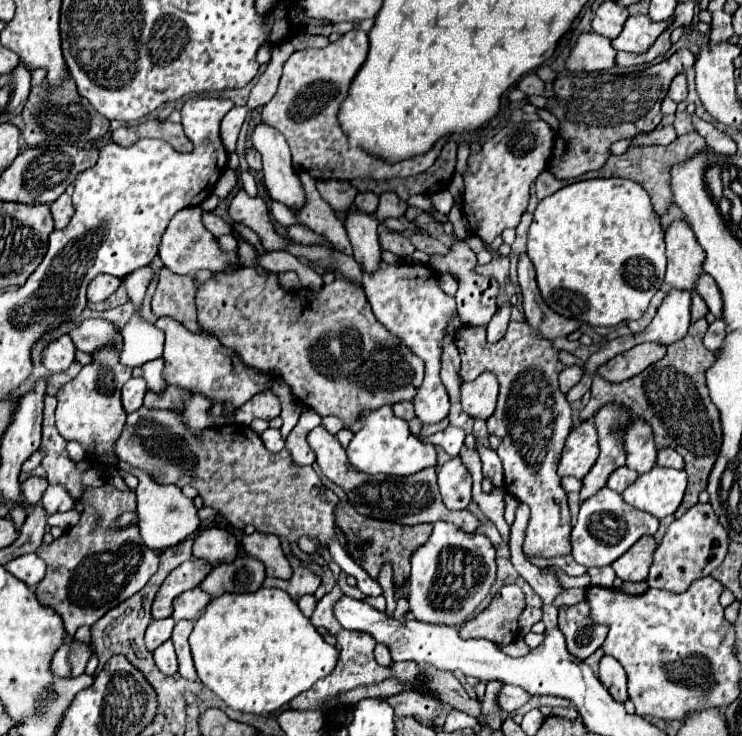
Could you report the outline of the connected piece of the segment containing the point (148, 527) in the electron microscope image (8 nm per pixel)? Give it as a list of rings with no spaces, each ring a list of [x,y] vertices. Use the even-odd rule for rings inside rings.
[[[106,454],[100,460],[96,461],[95,468],[100,467],[104,470],[107,464],[120,470],[126,470],[130,474],[134,474],[138,478],[138,488],[136,488],[136,498],[138,498],[138,516],[140,516],[140,534],[142,540],[148,548],[152,550],[166,550],[168,546],[176,546],[178,542],[182,542],[186,536],[190,536],[198,526],[200,526],[200,518],[198,518],[198,510],[194,506],[194,502],[190,498],[186,498],[182,494],[182,490],[178,486],[164,486],[154,482],[154,478],[138,468],[132,468],[128,464],[124,464],[115,455]]]

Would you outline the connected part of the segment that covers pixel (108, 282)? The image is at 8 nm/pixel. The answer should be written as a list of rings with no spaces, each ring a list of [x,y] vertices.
[[[100,274],[96,276],[90,284],[88,284],[88,302],[102,302],[106,300],[110,294],[114,294],[120,286],[120,278],[116,276],[108,276],[108,274]]]

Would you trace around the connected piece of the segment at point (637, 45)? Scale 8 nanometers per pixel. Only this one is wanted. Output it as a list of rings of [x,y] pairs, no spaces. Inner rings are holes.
[[[673,15],[664,22],[654,22],[650,16],[630,16],[620,36],[612,40],[612,48],[624,50],[624,52],[636,52],[636,54],[646,52],[656,42],[656,38],[672,24],[673,20]]]

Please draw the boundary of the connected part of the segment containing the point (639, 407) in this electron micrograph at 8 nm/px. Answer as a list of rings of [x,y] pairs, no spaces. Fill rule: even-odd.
[[[706,318],[692,322],[684,340],[670,344],[666,356],[660,362],[648,366],[644,372],[640,372],[638,376],[634,376],[626,382],[612,384],[600,376],[594,376],[592,390],[590,390],[590,402],[578,414],[578,422],[586,422],[586,420],[594,418],[598,408],[602,408],[606,404],[620,404],[620,406],[628,408],[632,414],[636,414],[638,418],[644,418],[652,426],[658,450],[674,448],[684,458],[684,464],[686,464],[684,470],[688,474],[688,488],[686,488],[680,508],[676,510],[676,518],[680,518],[686,510],[690,510],[694,504],[698,504],[698,494],[706,488],[708,474],[718,458],[720,442],[722,442],[720,412],[708,396],[706,378],[704,378],[704,372],[716,360],[716,356],[702,344],[706,330],[708,330]]]

